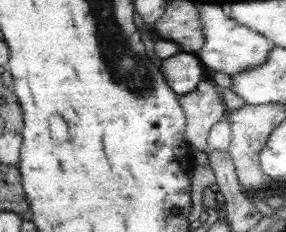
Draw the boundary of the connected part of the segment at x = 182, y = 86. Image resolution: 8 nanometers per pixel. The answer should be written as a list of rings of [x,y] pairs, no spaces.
[[[178,52],[168,59],[163,59],[161,71],[167,81],[179,96],[196,89],[202,79],[202,65],[190,52]]]

